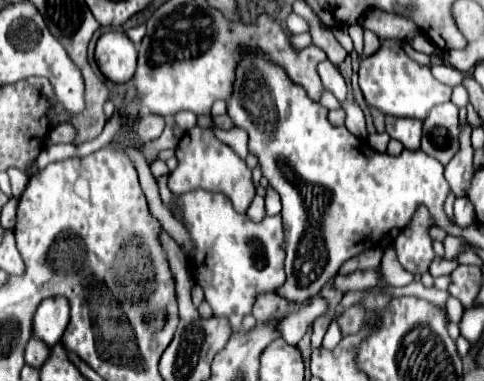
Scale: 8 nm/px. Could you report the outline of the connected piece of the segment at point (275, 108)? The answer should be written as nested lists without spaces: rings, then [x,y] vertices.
[[[242,48],[240,54],[242,58],[236,64],[236,78],[232,84],[232,96],[228,100],[228,116],[232,118],[234,126],[248,132],[248,150],[258,156],[264,176],[282,198],[286,284],[278,288],[280,296],[302,302],[308,296],[318,294],[322,286],[336,276],[342,262],[376,246],[392,228],[406,228],[418,206],[428,208],[432,222],[438,228],[444,228],[450,236],[462,238],[464,228],[454,226],[444,212],[444,202],[450,194],[450,186],[442,174],[444,166],[438,160],[426,156],[422,150],[404,150],[400,156],[376,152],[368,146],[368,142],[350,134],[346,126],[332,126],[326,118],[326,108],[310,100],[306,90],[294,84],[278,64],[266,60],[262,50]]]

